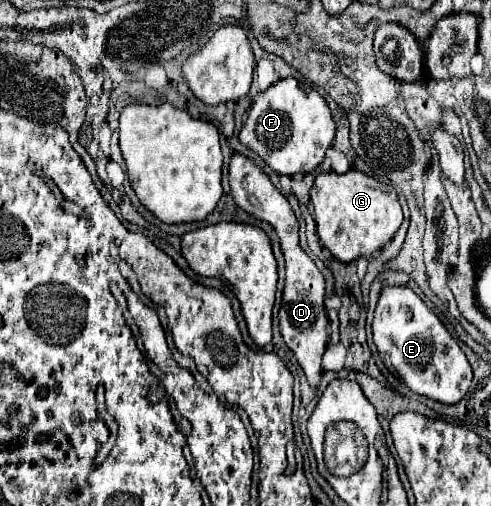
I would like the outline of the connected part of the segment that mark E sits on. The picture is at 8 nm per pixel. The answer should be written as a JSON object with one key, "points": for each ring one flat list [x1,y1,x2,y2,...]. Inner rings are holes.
{"points":[[383,288,373,318,373,342,385,366,399,374,413,392,443,404,457,404,467,394,473,374,465,352,447,332,443,322,411,288]]}

